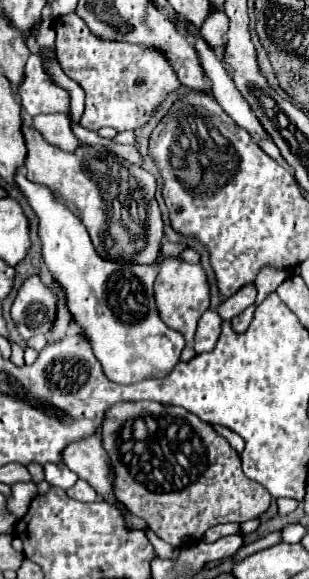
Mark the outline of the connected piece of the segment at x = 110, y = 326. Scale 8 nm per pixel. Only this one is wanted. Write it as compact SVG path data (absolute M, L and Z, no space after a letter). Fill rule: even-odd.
M22 170L16 174L16 184L38 216L42 258L54 280L58 280L64 288L72 318L82 326L82 332L90 340L94 356L100 360L104 374L116 384L134 384L146 378L166 376L180 360L184 338L180 332L170 330L160 320L154 304L152 284L162 260L178 256L184 246L162 240L156 264L148 266L104 260L92 248L84 224L70 212L68 206L58 202L46 186L30 182Z

